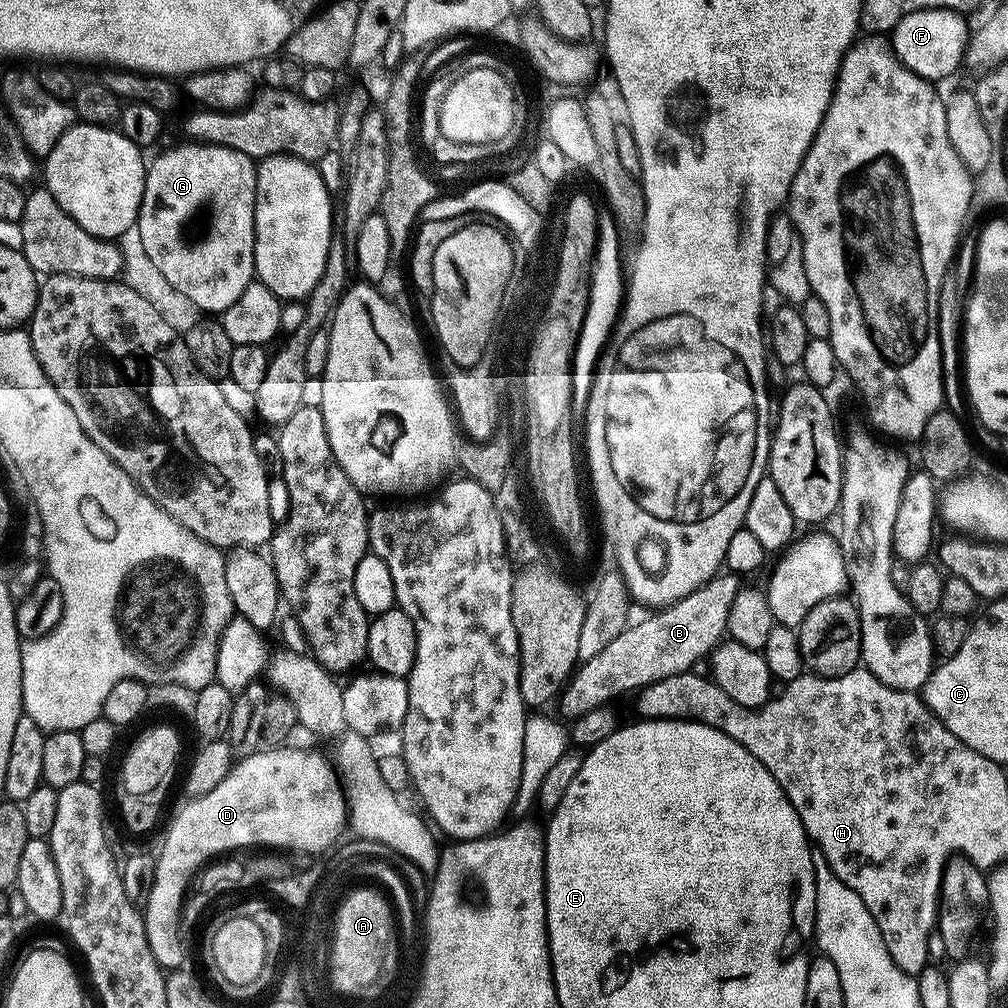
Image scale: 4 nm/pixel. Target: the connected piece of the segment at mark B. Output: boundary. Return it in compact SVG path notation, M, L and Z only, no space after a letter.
M717 574L686 598L675 600L655 614L648 614L637 624L629 623L605 649L579 665L559 697L561 714L575 718L595 708L611 705L616 702L612 700L627 692L635 693L674 674L693 671L696 663L716 643L720 644L725 639L730 606L738 587L736 580L732 574Z

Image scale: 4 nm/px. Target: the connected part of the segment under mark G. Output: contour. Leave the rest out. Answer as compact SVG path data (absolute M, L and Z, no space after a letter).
M187 142L180 144L177 148L168 148L156 161L149 163L144 178L144 197L140 214L136 218L136 231L142 234L142 246L146 246L146 254L150 254L150 262L162 270L166 282L174 286L174 290L182 290L190 302L199 308L201 313L216 312L222 314L234 302L238 302L242 290L246 290L248 284L253 283L256 274L256 263L254 262L254 242L256 241L256 227L254 226L254 214L256 213L256 164L252 157L242 154L238 150L223 148L217 144L202 144L199 142Z

